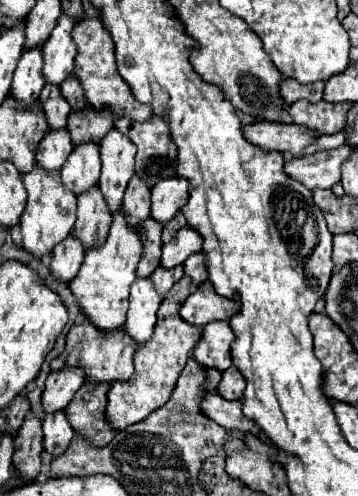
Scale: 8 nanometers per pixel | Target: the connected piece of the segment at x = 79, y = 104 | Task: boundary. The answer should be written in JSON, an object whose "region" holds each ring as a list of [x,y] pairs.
{"region":[[[76,76],[66,78],[60,86],[60,92],[62,92],[62,98],[66,98],[72,104],[72,112],[86,108],[86,100],[84,100],[84,94],[82,94],[82,88],[80,88]]]}

